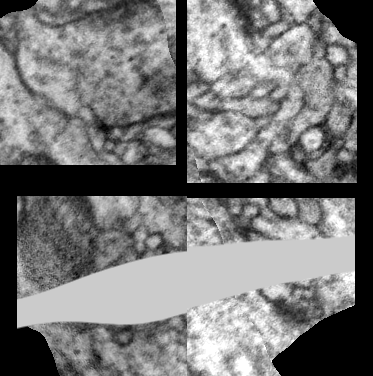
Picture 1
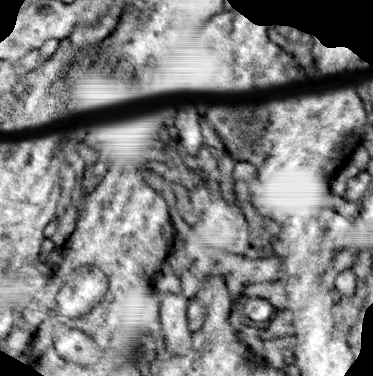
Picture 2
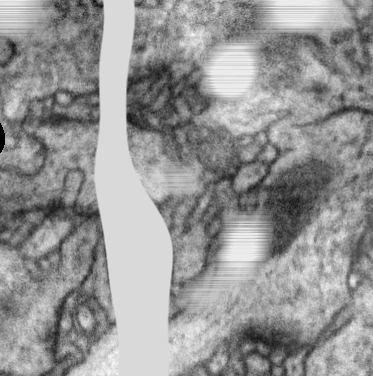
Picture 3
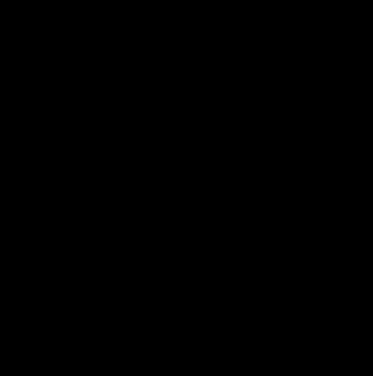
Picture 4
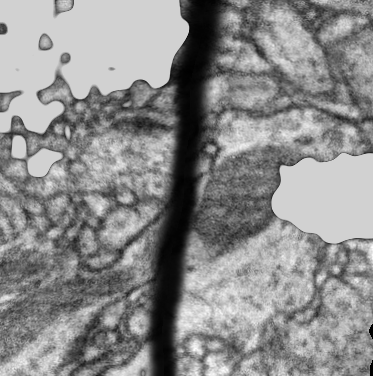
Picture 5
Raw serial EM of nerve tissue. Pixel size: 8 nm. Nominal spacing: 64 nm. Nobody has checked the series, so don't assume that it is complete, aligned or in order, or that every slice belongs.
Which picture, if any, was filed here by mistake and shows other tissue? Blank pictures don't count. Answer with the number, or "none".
none

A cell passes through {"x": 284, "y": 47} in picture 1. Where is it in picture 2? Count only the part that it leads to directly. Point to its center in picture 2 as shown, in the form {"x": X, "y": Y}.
{"x": 338, "y": 232}

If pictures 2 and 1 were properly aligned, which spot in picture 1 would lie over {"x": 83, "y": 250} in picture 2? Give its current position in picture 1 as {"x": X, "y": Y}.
{"x": 207, "y": 361}

